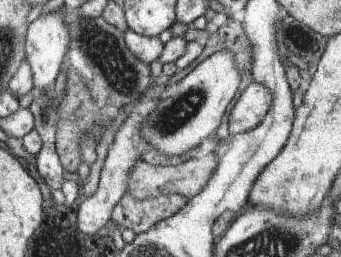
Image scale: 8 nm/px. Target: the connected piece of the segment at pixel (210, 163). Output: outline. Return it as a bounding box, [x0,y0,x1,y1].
[126,153,220,199]

